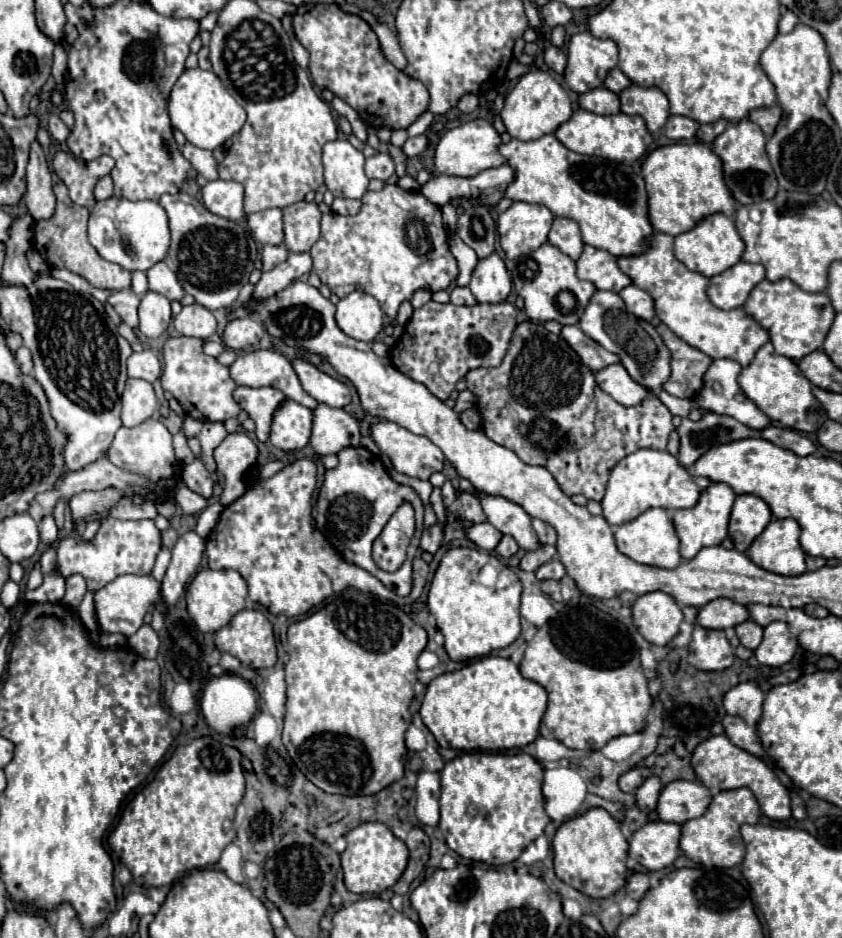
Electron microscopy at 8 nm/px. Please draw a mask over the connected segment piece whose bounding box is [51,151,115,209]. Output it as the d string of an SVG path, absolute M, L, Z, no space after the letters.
M57 151L51 165L53 165L57 177L67 185L71 201L91 209L97 203L97 199L93 195L97 181L111 173L111 169L115 167L115 161L107 155L97 157L93 161L81 161L77 157L73 157L71 153Z

